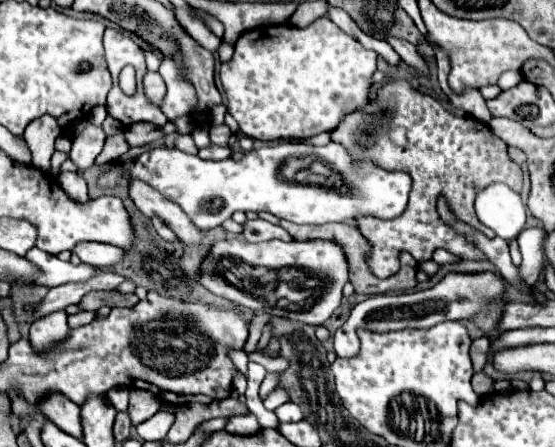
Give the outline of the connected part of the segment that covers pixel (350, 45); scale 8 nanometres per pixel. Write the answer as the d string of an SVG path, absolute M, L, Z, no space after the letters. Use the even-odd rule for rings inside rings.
M320 17L304 29L284 23L242 33L234 57L220 67L220 79L228 99L226 111L238 121L240 131L258 141L274 141L334 129L342 117L366 105L374 71L376 53L364 49L328 17Z

